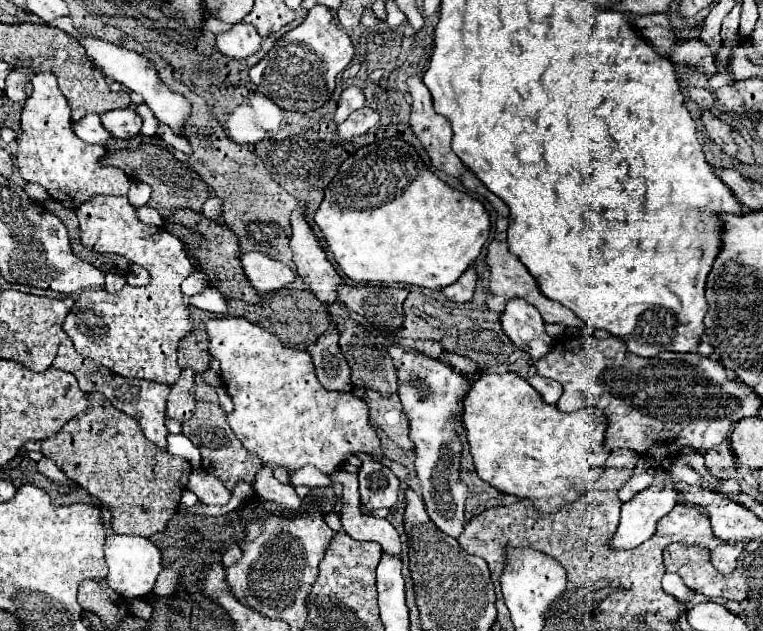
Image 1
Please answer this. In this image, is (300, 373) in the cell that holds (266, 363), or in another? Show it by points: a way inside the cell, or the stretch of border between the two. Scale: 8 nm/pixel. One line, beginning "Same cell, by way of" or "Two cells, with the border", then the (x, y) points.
Same cell, by way of (282, 370)

